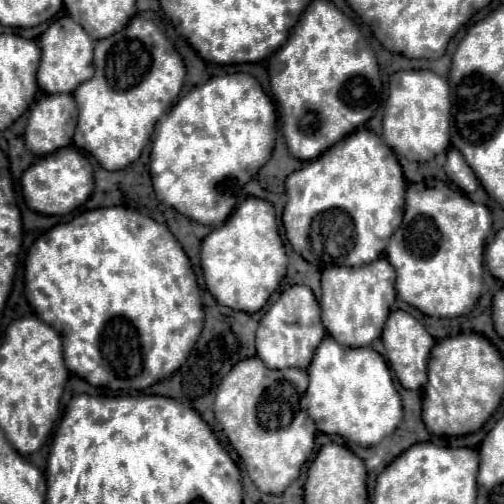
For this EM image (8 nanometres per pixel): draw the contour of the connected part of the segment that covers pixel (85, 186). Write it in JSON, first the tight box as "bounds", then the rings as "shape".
{"bounds":[22,147,92,215],"shape":[[[64,147],[32,163],[22,175],[22,193],[26,205],[44,215],[68,215],[84,205],[92,193],[92,165],[76,147]]]}

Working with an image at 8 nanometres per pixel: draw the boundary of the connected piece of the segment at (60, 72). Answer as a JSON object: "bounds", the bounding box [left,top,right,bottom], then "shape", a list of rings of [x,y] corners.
{"bounds":[38,17,94,93],"shape":[[[62,17],[54,21],[38,39],[42,49],[42,59],[38,67],[38,85],[46,93],[72,93],[80,83],[94,75],[92,49],[94,41],[86,35],[86,31],[72,21],[70,17]]]}

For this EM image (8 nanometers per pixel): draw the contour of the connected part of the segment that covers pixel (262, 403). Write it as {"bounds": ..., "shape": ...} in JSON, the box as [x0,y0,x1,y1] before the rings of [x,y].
{"bounds":[214,357,316,495],"shape":[[[258,357],[242,359],[216,389],[214,415],[228,441],[246,465],[258,491],[280,495],[300,475],[300,467],[314,447],[316,427],[304,409],[308,373],[304,369],[268,369]]]}

